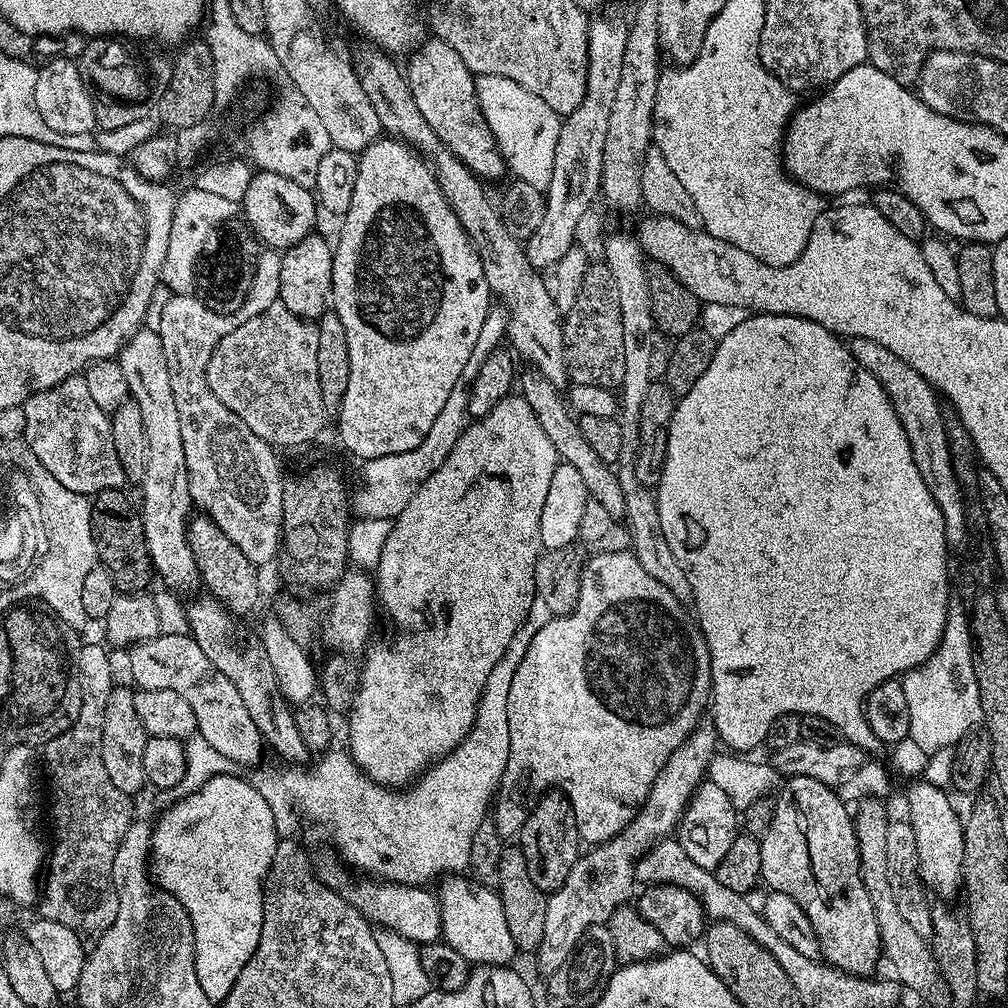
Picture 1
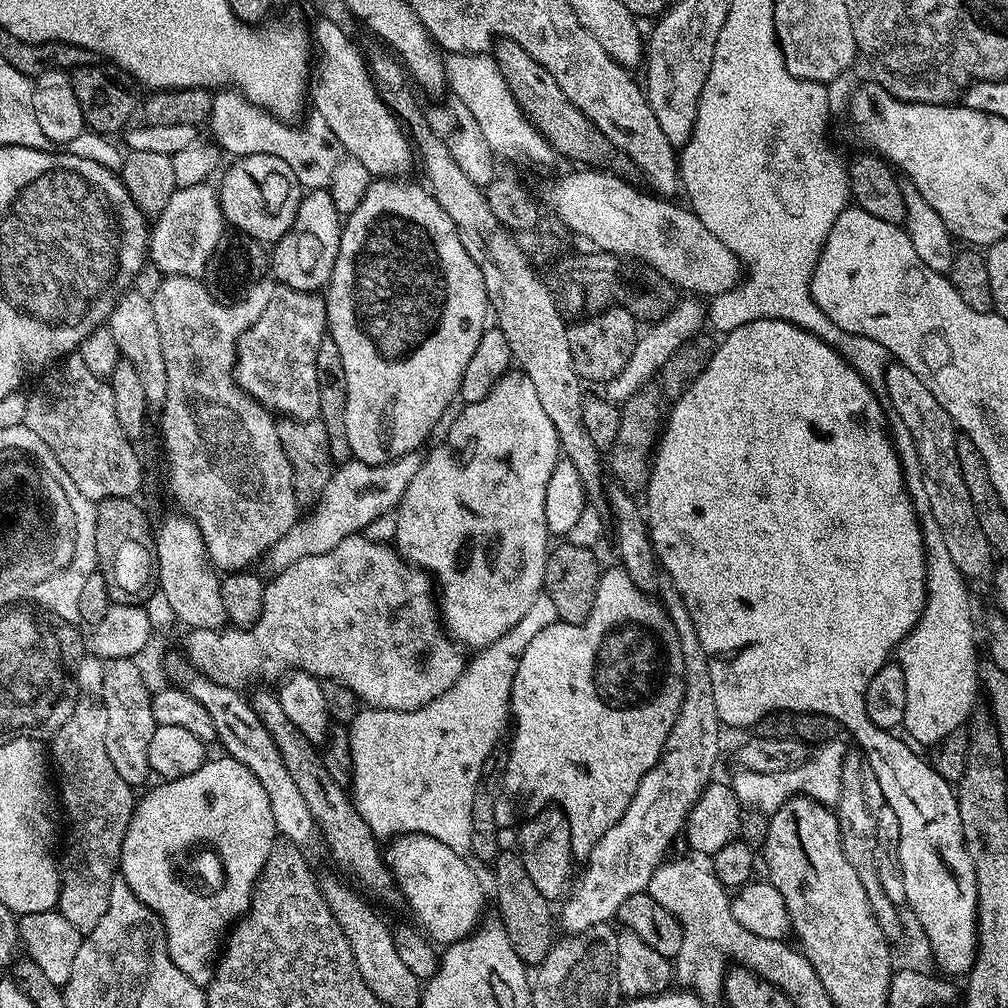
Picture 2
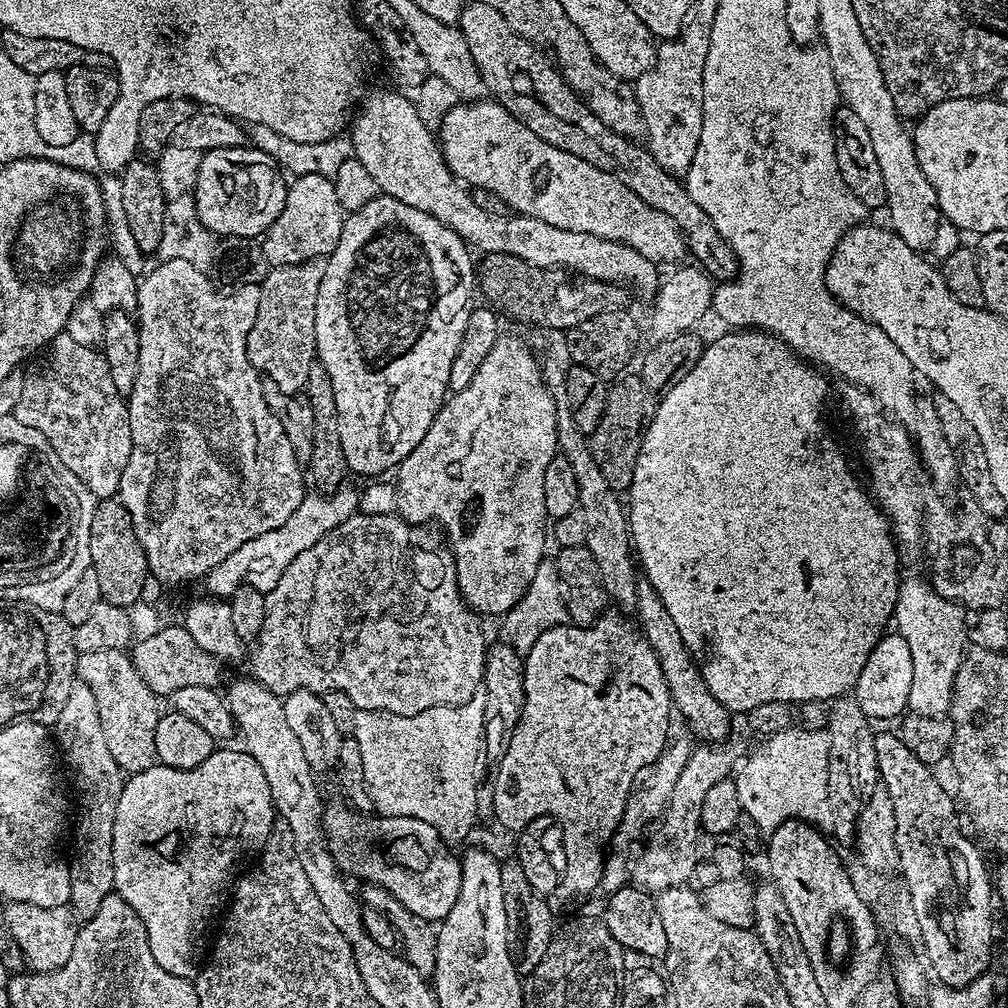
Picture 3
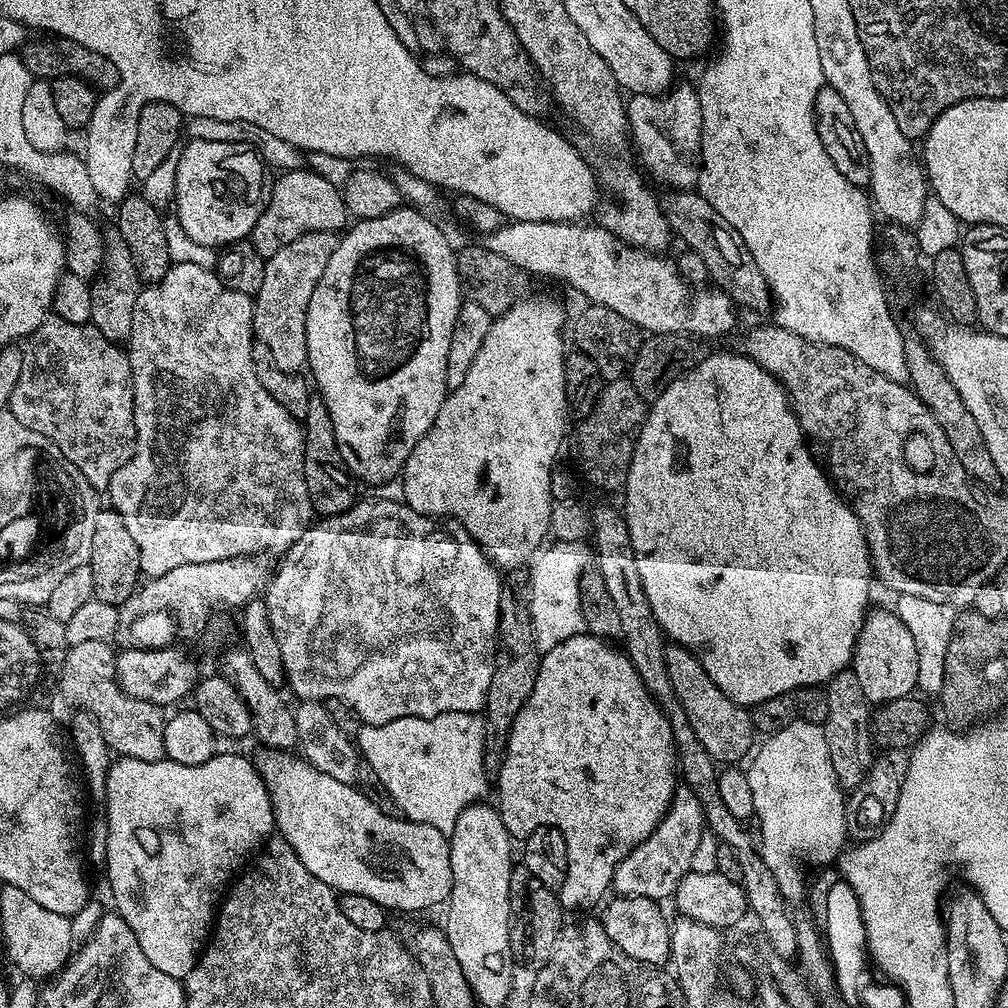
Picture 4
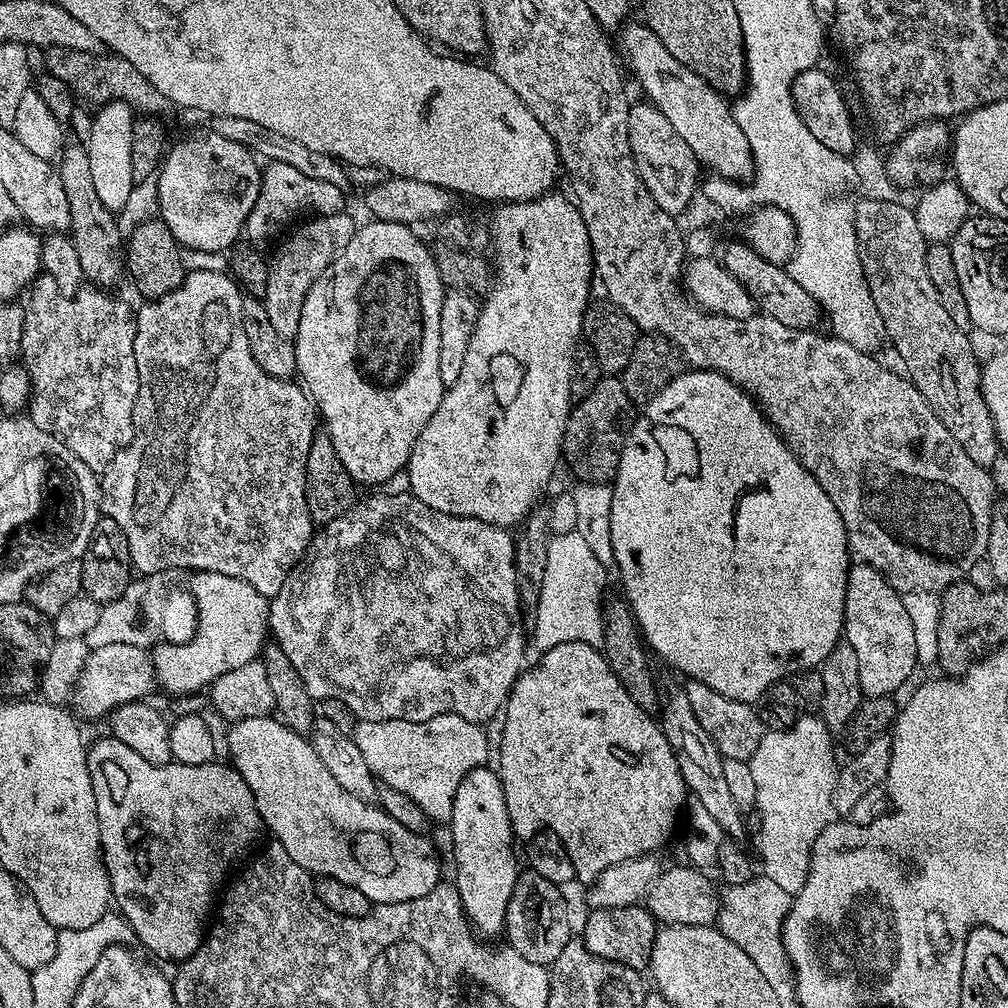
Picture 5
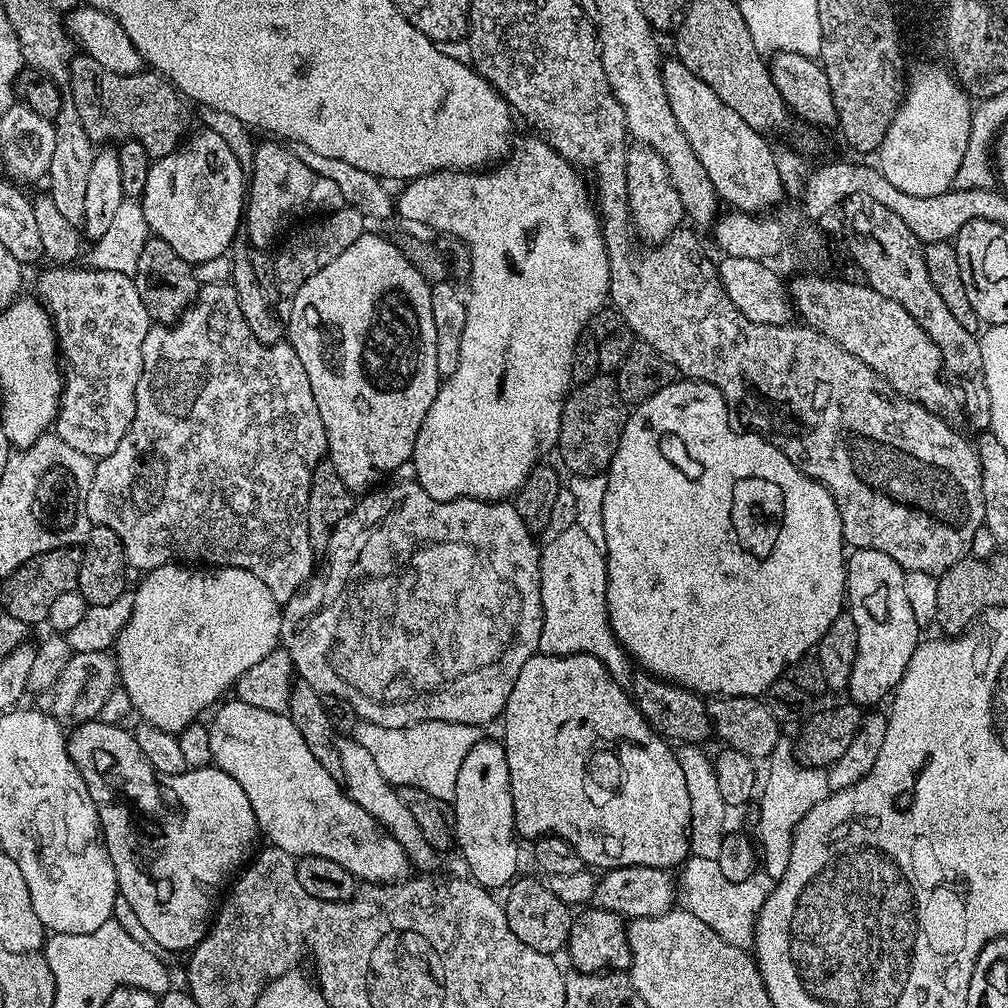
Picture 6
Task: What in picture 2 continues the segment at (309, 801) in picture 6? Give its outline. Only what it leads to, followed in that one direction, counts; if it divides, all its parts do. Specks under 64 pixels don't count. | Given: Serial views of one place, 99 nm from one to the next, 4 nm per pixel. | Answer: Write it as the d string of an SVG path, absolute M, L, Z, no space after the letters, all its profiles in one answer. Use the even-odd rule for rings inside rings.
M421 832L395 837L389 844L392 845L386 848L386 863L403 903L416 915L415 923L429 940L440 946L467 940L481 923L484 888L475 870L464 861L465 857Z

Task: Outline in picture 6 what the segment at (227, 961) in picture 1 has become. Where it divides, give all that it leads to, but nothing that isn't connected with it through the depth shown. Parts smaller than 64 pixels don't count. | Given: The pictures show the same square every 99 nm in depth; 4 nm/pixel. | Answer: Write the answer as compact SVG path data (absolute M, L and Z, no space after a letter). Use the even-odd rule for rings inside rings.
M104 718L87 720L84 724L75 725L67 733L67 737L70 758L74 762L74 766L78 766L78 774L82 774L82 778L86 782L86 790L90 790L90 798L94 798L94 806L98 810L104 845L110 854L110 862L114 862L119 899L130 902L130 910L134 910L134 914L138 914L138 920L145 927L146 934L150 934L153 945L157 947L159 945L170 952L185 951L184 953L187 953L195 948L208 933L218 907L218 901L221 899L226 885L237 875L238 869L249 859L250 853L253 851L252 843L255 842L256 836L258 837L258 829L254 810L250 806L250 798L246 798L242 786L238 786L238 782L234 782L234 778L230 778L230 774L226 774L221 768L215 766L194 768L182 774L162 774L158 770L154 770L154 766L150 766L150 762L146 762L146 754L142 754L142 750L138 750L135 735L129 729L127 732L126 729L119 728L116 724L107 724Z

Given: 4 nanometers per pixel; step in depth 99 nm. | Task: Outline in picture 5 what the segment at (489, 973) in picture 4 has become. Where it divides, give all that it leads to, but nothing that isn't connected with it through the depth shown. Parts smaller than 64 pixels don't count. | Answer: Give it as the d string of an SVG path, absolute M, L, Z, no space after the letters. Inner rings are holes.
M477 770L471 772L467 780L460 783L458 794L454 794L454 810L450 827L452 827L452 856L460 867L460 880L458 887L462 904L468 914L468 923L473 925L477 933L501 931L506 918L508 894L514 890L516 876L500 876L500 828L508 828L508 815L506 814L506 798L500 790L500 778L495 771Z

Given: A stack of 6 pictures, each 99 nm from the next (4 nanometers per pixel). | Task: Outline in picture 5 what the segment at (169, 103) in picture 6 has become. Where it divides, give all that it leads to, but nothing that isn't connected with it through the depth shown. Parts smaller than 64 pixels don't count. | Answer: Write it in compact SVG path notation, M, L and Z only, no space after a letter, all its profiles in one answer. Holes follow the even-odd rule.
M50 48L43 53L43 56L48 63L47 71L51 75L62 78L62 82L66 82L73 97L81 105L103 106L115 100L121 100L144 118L160 118L163 117L164 111L169 111L170 105L166 94L160 93L158 86L154 86L145 76L138 74L138 70L134 70L130 62L126 62L118 55L69 48Z

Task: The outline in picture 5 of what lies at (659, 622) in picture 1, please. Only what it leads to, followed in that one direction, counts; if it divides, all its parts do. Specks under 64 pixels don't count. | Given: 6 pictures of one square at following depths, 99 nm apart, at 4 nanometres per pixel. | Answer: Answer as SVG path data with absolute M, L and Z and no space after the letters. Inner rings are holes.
M562 642L562 646L554 646L543 653L544 656L536 665L525 667L518 679L514 682L512 693L508 695L508 703L502 709L504 729L500 732L500 790L506 798L506 814L508 815L508 828L516 836L527 838L542 828L548 828L566 846L570 854L570 862L574 862L576 880L584 886L595 884L598 874L606 870L606 866L633 860L639 856L655 853L672 836L676 828L676 819L681 819L682 809L686 804L686 789L684 779L678 770L678 762L674 750L670 750L670 742L666 742L666 734L654 719L653 713L643 712L626 694L626 686L618 682L618 674L610 670L603 651L600 648L591 648L582 642Z

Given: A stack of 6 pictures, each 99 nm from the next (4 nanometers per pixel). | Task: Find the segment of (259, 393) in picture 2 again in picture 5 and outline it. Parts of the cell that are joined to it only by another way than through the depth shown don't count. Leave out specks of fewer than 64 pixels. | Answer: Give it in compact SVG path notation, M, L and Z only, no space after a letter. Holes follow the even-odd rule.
M349 211L335 212L330 215L315 216L299 223L294 231L276 250L274 256L269 259L268 275L269 281L266 284L266 290L263 294L266 312L269 315L270 322L273 323L274 330L277 330L283 337L293 339L298 330L298 319L301 318L302 303L304 303L306 294L309 293L310 286L313 285L318 277L322 275L326 266L346 248L356 233L358 222L350 215Z

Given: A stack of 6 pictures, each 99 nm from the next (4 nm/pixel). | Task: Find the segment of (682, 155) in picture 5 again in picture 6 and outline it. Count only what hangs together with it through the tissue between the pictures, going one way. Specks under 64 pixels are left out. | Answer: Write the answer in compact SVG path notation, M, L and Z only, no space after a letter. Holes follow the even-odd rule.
M633 143L626 154L626 194L630 227L637 241L651 246L661 244L665 238L685 223L686 213L678 190L666 170L666 162L653 148Z

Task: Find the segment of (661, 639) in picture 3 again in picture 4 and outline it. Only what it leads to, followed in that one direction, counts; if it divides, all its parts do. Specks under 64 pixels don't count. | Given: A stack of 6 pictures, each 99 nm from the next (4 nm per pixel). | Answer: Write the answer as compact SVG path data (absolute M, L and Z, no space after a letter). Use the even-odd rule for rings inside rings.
M669 643L666 647L666 666L670 682L674 686L674 694L678 702L682 702L682 710L686 710L690 730L698 734L698 742L702 742L702 746L711 754L717 765L739 765L740 759L744 755L747 757L754 748L751 711L745 705L734 702L726 694L722 694L718 686L714 686L714 678L706 674L702 662L689 648Z

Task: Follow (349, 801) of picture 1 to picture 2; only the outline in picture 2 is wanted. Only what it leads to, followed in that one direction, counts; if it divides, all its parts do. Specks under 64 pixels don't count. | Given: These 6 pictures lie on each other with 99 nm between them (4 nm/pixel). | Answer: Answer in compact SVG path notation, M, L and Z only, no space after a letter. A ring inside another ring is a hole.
M546 594L534 598L530 611L523 616L498 642L467 661L460 683L434 698L426 706L412 712L399 712L389 708L361 707L351 724L347 725L349 750L351 752L350 797L360 817L370 826L377 838L408 836L411 832L421 832L436 838L450 850L467 853L471 846L471 806L474 790L482 774L484 760L501 743L500 735L510 724L510 705L514 674L518 670L520 656L530 646L530 641L546 626L557 623L554 602Z

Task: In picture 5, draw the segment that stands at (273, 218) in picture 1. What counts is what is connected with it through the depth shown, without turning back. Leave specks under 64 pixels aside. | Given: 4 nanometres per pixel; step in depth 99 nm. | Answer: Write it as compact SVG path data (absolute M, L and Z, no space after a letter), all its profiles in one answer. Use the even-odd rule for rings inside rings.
M211 130L196 132L175 144L176 141L167 149L158 173L159 219L185 249L223 253L241 239L250 210L258 202L261 161L246 146L230 142L230 138L222 138L222 134Z

